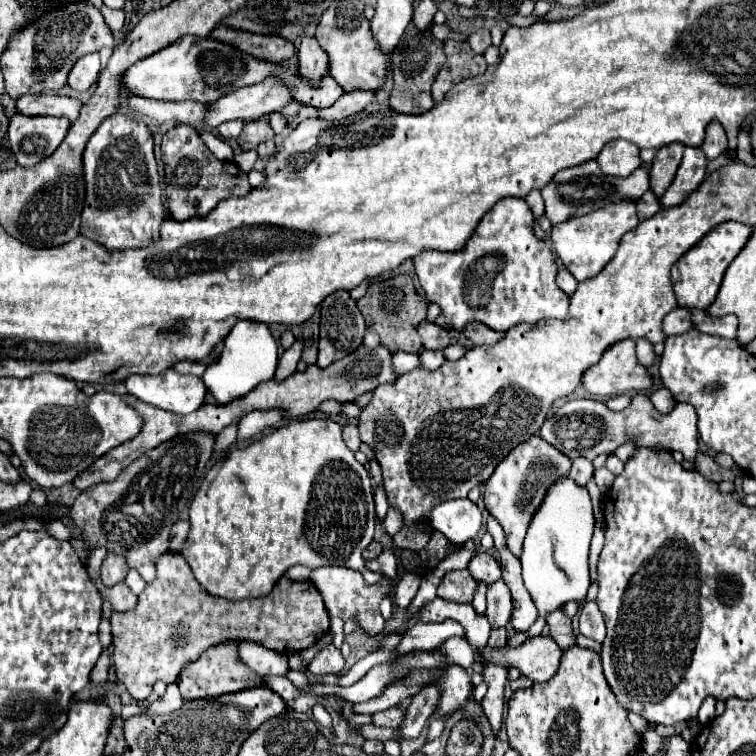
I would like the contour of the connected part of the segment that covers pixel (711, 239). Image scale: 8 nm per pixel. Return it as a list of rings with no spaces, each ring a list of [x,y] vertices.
[[[722,222],[714,230],[710,230],[700,244],[692,246],[672,266],[672,286],[674,286],[674,292],[676,292],[678,304],[682,308],[706,310],[714,302],[726,268],[736,258],[736,254],[746,246],[746,242],[752,236],[752,232],[754,232],[754,226],[740,224],[740,222]]]

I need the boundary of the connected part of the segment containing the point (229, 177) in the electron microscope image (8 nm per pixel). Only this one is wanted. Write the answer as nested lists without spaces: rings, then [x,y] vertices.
[[[178,124],[170,128],[162,138],[162,162],[164,162],[164,184],[170,216],[184,222],[192,216],[208,214],[220,200],[228,196],[244,196],[252,186],[248,184],[246,172],[242,172],[234,162],[218,160],[200,134],[188,124]]]

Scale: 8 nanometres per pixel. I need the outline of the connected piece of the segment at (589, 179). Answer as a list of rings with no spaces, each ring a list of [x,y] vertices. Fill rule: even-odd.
[[[596,160],[586,162],[584,166],[574,166],[574,168],[562,170],[542,190],[542,198],[546,202],[546,216],[552,220],[552,224],[560,224],[560,222],[566,222],[570,218],[576,218],[576,216],[586,216],[594,210],[600,210],[600,208],[604,208],[608,204],[614,204],[614,202],[620,202],[620,200],[636,202],[650,188],[648,180],[650,180],[650,176],[644,168],[634,170],[626,178],[608,176],[600,170]]]

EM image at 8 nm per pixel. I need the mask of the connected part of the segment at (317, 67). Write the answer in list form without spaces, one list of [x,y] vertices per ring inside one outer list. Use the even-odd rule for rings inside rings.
[[[306,34],[302,36],[298,50],[298,64],[300,64],[300,72],[308,80],[316,82],[324,74],[328,74],[328,56],[324,54],[324,50],[320,50],[314,36],[306,36]]]

